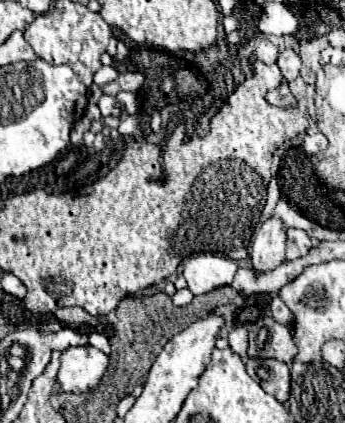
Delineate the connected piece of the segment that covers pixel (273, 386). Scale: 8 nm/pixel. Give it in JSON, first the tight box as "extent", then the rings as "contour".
{"extent":[247,360,291,402],"contour":[[[249,360],[247,362],[247,370],[251,376],[257,376],[261,388],[275,396],[279,402],[285,402],[289,398],[291,392],[291,374],[289,374],[289,366],[285,362],[279,360]]]}

